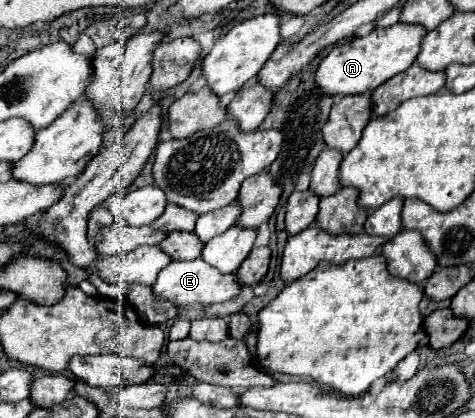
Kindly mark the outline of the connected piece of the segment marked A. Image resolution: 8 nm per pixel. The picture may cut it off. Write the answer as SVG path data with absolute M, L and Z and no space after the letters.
M396 23L382 31L372 31L366 37L356 37L350 43L336 45L318 65L316 69L316 87L324 95L362 95L364 91L374 91L378 85L388 81L390 77L406 71L418 51L420 41L426 31L418 31L418 27L406 27L406 23Z

